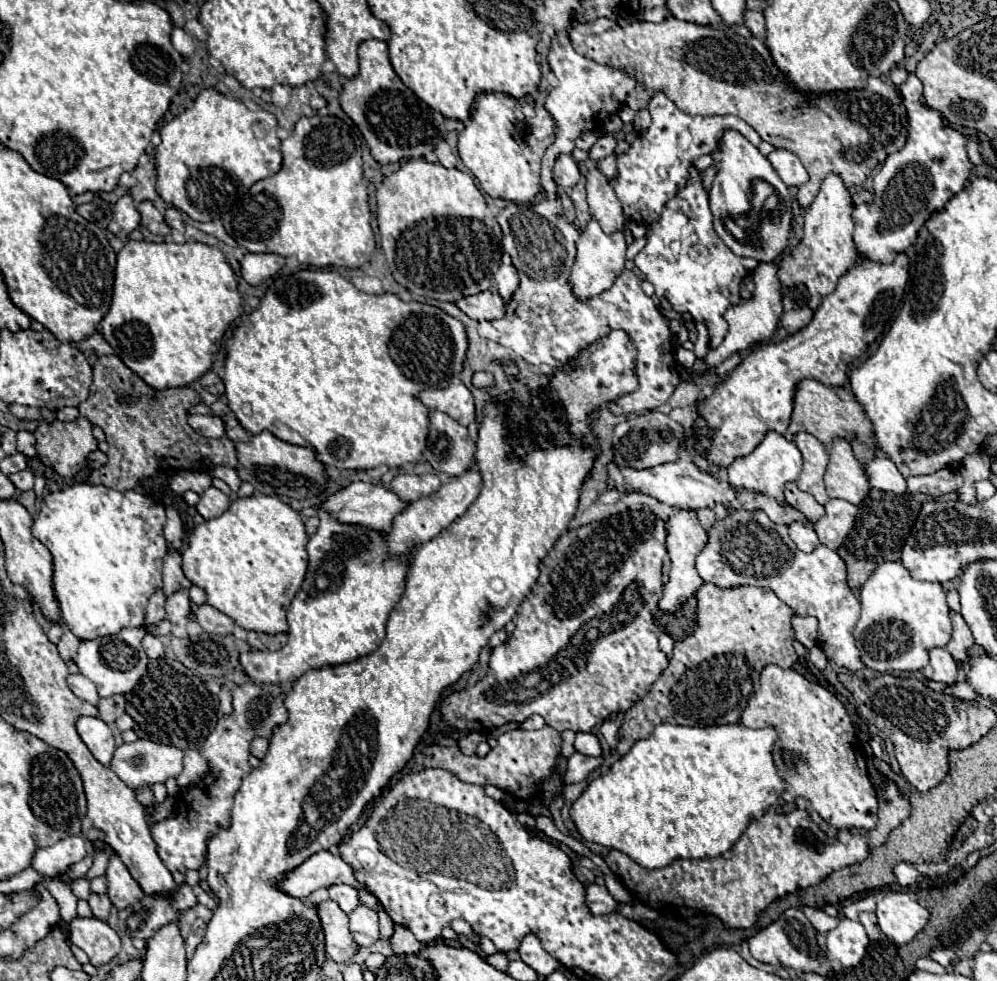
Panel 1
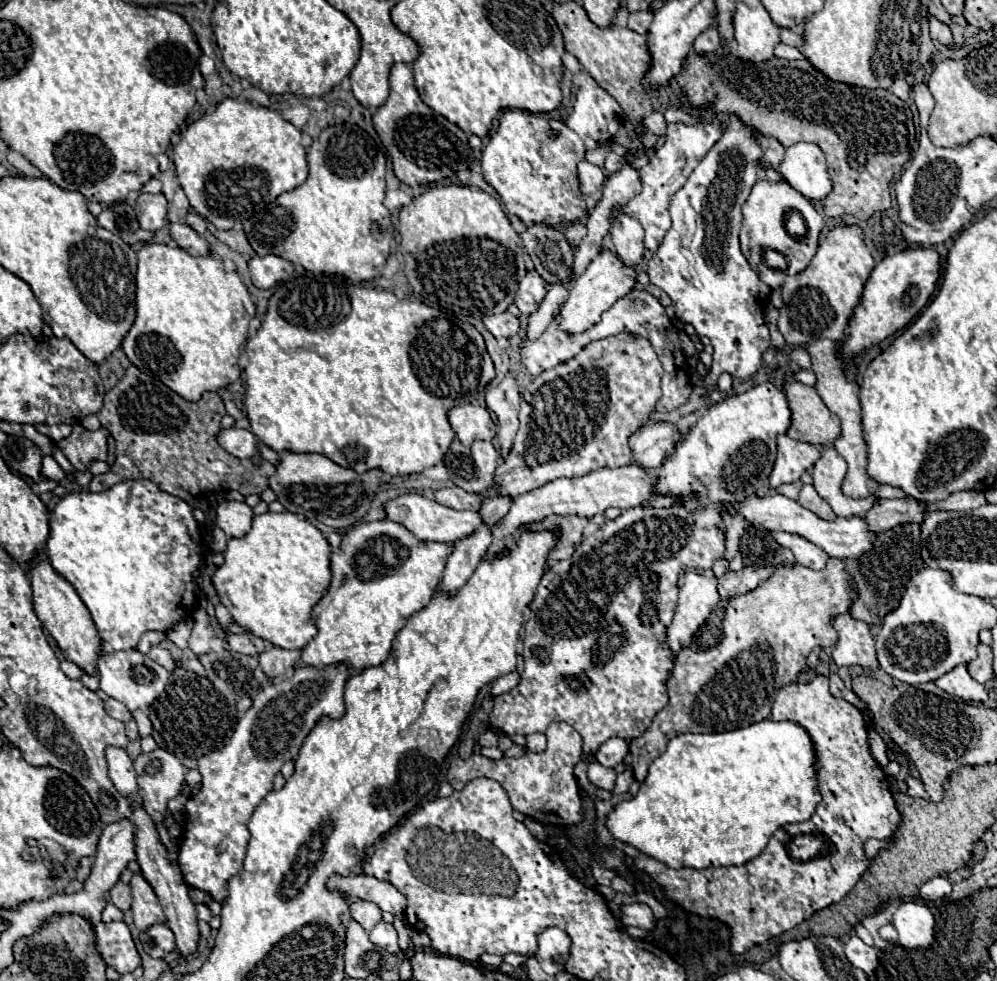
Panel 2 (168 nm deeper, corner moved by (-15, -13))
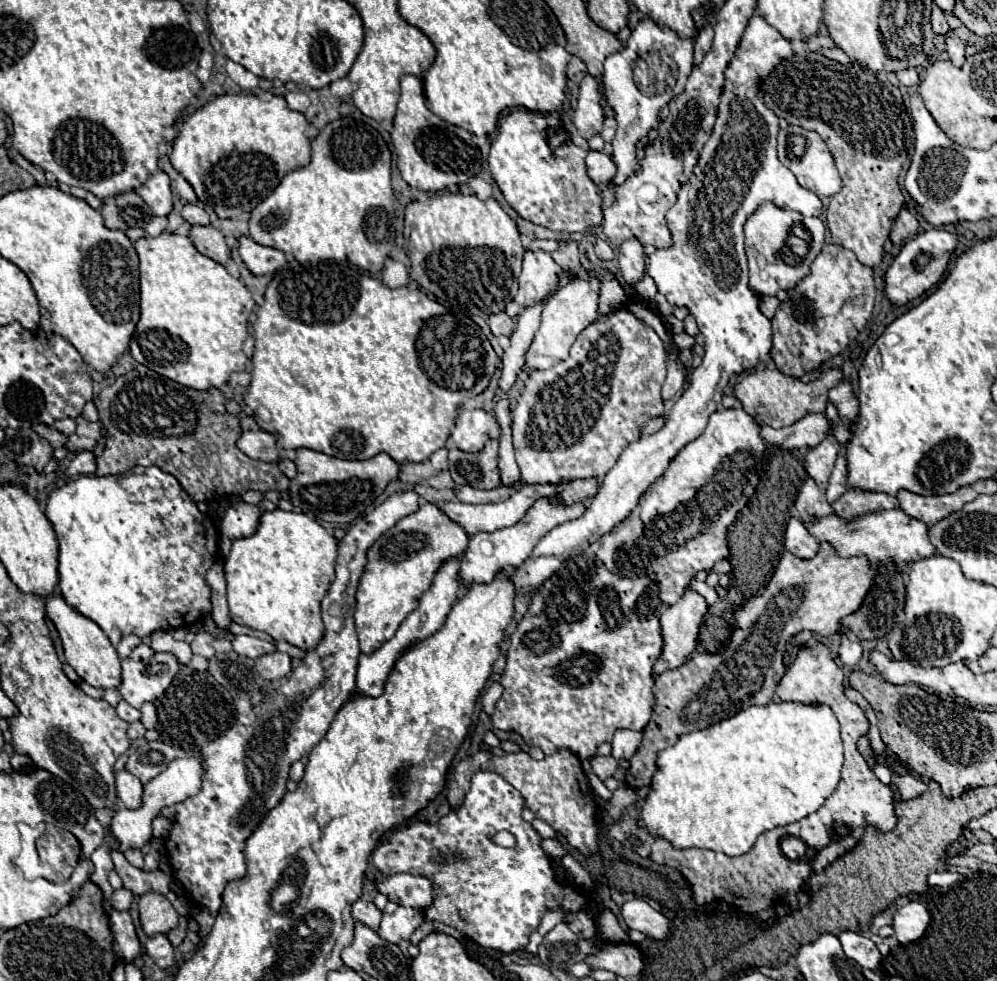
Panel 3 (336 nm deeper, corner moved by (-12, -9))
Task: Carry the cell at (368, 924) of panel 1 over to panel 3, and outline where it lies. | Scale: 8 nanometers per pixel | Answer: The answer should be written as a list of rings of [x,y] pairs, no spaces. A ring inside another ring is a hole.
[[[397,907],[393,915],[383,913],[381,925],[377,929],[377,935],[389,943],[399,943],[407,941],[411,933],[423,923],[423,913],[417,909],[407,909],[407,907]]]

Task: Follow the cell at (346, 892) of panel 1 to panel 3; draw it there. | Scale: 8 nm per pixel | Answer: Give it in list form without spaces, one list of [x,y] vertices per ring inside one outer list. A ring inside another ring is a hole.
[[[359,899],[359,901],[353,903],[353,919],[361,921],[363,925],[367,925],[367,927],[371,927],[375,931],[377,931],[379,923],[381,923],[381,915],[383,913],[369,901],[361,901]]]

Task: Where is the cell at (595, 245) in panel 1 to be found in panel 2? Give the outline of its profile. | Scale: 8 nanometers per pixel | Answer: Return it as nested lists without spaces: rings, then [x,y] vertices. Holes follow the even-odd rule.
[[[602,251],[584,271],[584,275],[576,277],[572,283],[570,297],[560,309],[558,315],[558,329],[566,335],[576,335],[588,331],[592,325],[600,321],[600,315],[608,311],[620,297],[624,297],[628,291],[632,291],[636,283],[636,273],[632,267],[626,267],[614,253]]]

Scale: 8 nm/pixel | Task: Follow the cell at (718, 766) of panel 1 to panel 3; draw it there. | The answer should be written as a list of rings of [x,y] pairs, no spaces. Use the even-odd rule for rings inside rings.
[[[803,703],[747,707],[733,715],[733,719],[681,735],[673,747],[657,753],[651,791],[639,807],[637,825],[653,837],[669,841],[675,849],[699,847],[737,857],[747,853],[761,833],[815,813],[837,789],[841,765],[843,741],[839,737],[837,717],[829,707]]]

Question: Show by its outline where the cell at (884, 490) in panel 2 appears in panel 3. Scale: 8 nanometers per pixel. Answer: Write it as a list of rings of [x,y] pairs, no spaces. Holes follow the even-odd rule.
[[[849,489],[841,499],[833,503],[833,509],[843,519],[853,519],[853,515],[863,515],[865,511],[875,511],[879,507],[889,509],[895,505],[895,499],[877,493],[877,491],[863,491],[863,489]]]

